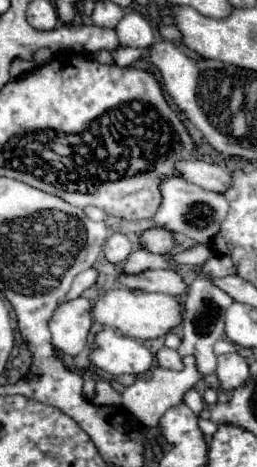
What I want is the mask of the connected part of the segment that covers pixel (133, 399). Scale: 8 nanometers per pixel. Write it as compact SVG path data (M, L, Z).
M186 355L186 357L182 357L182 363L184 363L182 371L172 371L172 369L156 367L148 377L140 377L134 385L130 385L130 387L126 387L122 391L122 407L128 409L134 417L138 417L138 421L146 429L156 427L158 419L164 415L164 411L170 409L172 405L178 405L182 401L184 393L202 379L200 371L196 369L196 359L194 357Z

